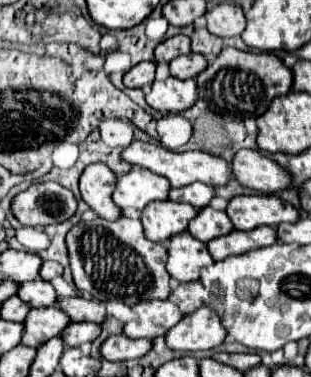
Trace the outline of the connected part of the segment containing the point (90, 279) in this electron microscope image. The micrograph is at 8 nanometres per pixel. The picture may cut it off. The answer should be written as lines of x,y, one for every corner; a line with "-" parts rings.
119,218
115,222
93,220
79,222
67,234
69,260
75,286
87,290
95,300
121,300
127,306
139,304
141,300
167,300
171,296
171,276
165,270
165,246
153,244
143,234
143,224
131,218

